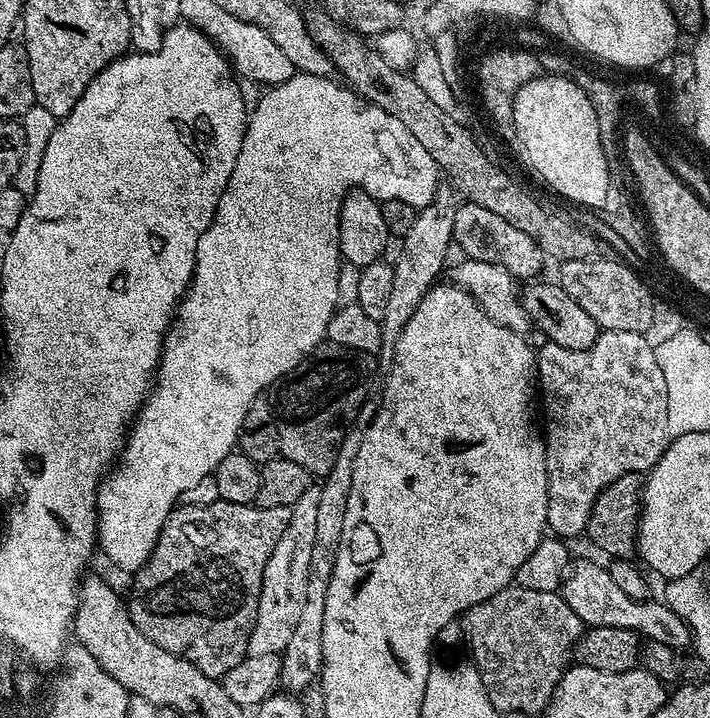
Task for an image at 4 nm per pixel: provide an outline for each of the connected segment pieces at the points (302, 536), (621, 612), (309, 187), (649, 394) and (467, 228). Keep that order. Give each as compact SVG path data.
M313 486L298 498L291 506L290 522L286 530L282 530L282 538L278 538L278 546L274 546L274 554L270 554L270 562L266 562L266 570L262 578L262 590L258 598L258 614L256 625L250 634L248 656L262 654L280 654L290 642L294 634L294 625L302 615L302 602L306 602L306 582L310 570L310 554L314 550L314 533L318 522L318 501L322 499L322 490Z
M592 560L571 561L570 567L564 574L562 581L562 595L564 601L578 614L578 618L585 626L618 626L626 630L639 632L645 641L662 642L666 646L683 650L694 640L693 633L674 607L667 608L664 604L655 604L652 598L635 600L630 594L625 594L618 587L618 582L610 578L607 567L602 563L595 564Z
M297 71L286 82L271 85L271 87L265 91L268 93L266 93L265 96L257 102L256 109L254 109L253 112L251 109L250 115L247 117L242 150L238 154L238 162L234 166L234 174L230 178L230 182L226 186L226 190L222 194L222 198L218 202L218 206L216 207L216 216L212 219L212 225L204 231L202 238L198 242L198 250L196 251L196 270L192 277L192 283L189 285L188 291L185 292L183 300L180 301L174 313L172 327L168 329L168 335L164 337L164 353L160 356L160 366L154 377L154 387L144 407L140 409L125 439L123 452L120 453L114 467L107 473L107 475L105 475L100 485L96 504L96 517L98 519L98 548L101 553L104 551L105 554L108 555L110 563L117 564L120 568L125 568L129 574L135 573L137 570L143 568L145 562L151 558L153 550L156 549L156 543L164 529L164 523L168 521L168 516L171 514L172 509L180 504L180 496L183 491L193 489L194 486L197 486L198 482L211 477L213 473L215 473L218 465L222 462L222 458L229 456L229 454L237 447L240 439L240 427L242 426L242 422L246 418L246 414L250 410L252 403L261 395L260 391L262 391L263 388L268 387L271 389L277 382L283 381L285 377L295 372L297 368L301 367L304 361L307 360L313 352L319 349L321 344L325 343L328 335L328 323L330 322L330 318L335 314L339 305L339 274L342 265L342 257L340 254L340 211L344 205L345 196L347 196L349 192L353 191L353 189L356 189L361 192L368 193L368 195L373 196L375 200L379 200L381 202L386 200L401 200L402 202L406 202L410 206L414 206L419 210L421 208L427 208L438 195L438 189L436 189L436 187L440 184L442 169L440 165L437 164L435 158L430 154L430 150L426 150L426 146L422 146L422 142L418 142L418 138L414 138L414 134L410 134L410 130L406 130L406 126L402 126L402 122L398 122L398 118L394 118L394 114L390 114L378 106L367 103L364 97L358 95L358 93L356 93L352 88L345 86L339 79L336 79L337 81L332 79L333 77L331 75L315 76L309 72Z
M601 331L594 346L586 350L566 350L566 346L544 342L536 352L538 392L541 397L544 395L544 420L548 423L544 445L548 471L546 528L553 537L569 538L579 532L581 535L588 527L598 494L622 478L622 474L651 472L668 448L666 378L662 378L662 366L658 366L653 341L648 338L643 332Z
M464 202L461 208L459 205L455 209L452 238L455 247L460 247L467 259L494 262L520 282L528 282L539 277L536 275L543 270L546 263L543 250L539 248L538 242L534 242L534 238L530 238L530 234L518 230L518 226L510 226L506 218L498 218L498 214L493 214L492 211L471 202Z

